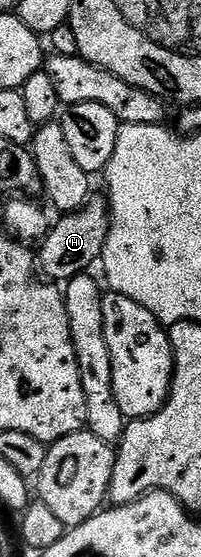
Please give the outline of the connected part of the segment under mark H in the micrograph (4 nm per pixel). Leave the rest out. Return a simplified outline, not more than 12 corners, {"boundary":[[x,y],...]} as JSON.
{"boundary":[[91,196],[59,216],[42,238],[36,265],[65,283],[99,264],[110,203]]}

